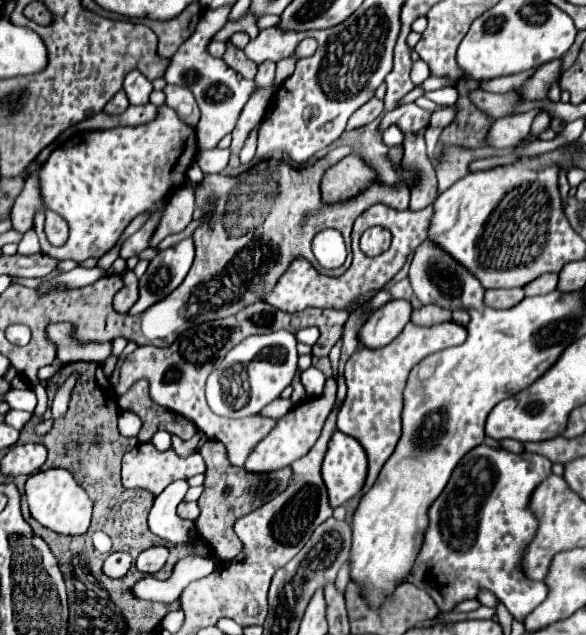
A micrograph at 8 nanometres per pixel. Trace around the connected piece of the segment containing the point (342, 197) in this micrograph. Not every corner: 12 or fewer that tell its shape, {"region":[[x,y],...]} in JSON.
{"region":[[353,152],[327,168],[321,198],[345,202],[373,182],[375,168]]}

